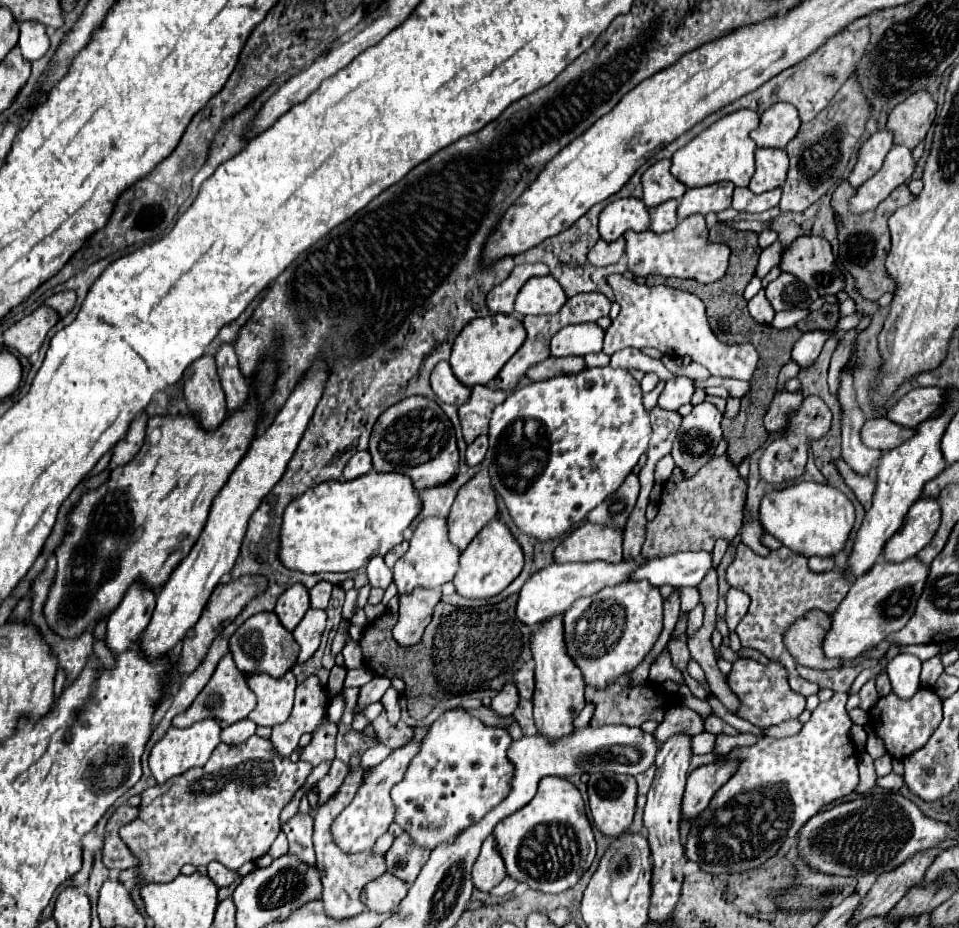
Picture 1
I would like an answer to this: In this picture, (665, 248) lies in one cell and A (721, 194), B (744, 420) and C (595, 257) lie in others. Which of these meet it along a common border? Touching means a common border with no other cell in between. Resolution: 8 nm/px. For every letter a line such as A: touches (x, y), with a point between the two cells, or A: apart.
A: touches (692, 214)
B: touches (695, 279)
C: touches (624, 247)

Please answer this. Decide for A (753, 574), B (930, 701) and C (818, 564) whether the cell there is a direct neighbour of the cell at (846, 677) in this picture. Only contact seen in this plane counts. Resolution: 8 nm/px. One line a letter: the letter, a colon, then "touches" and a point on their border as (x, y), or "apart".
A: touches (804, 678)
B: apart
C: apart

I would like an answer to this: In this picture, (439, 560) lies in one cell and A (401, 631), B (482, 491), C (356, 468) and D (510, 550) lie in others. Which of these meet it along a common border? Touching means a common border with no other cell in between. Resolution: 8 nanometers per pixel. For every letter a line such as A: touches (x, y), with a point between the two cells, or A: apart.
A: touches (421, 588)
B: touches (448, 537)
C: apart
D: touches (457, 567)

